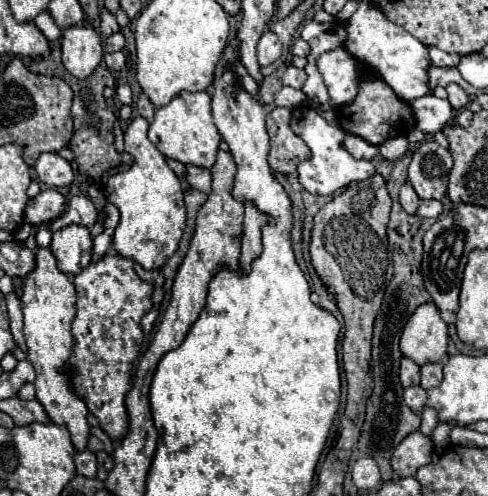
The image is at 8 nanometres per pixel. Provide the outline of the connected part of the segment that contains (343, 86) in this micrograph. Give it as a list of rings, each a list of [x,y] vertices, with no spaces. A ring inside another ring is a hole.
[[[334,48],[330,52],[324,52],[318,58],[316,66],[324,78],[334,108],[354,100],[354,94],[358,94],[362,70],[358,68],[358,62],[350,54],[346,54],[346,50]]]

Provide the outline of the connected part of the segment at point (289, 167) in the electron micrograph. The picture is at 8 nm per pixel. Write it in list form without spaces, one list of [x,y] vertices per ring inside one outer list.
[[[276,106],[266,116],[266,128],[270,134],[270,156],[268,162],[274,172],[296,174],[296,164],[310,158],[310,148],[290,128],[292,112]]]

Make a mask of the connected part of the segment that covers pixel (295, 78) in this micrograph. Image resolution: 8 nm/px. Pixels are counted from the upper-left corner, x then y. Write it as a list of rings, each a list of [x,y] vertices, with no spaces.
[[[288,66],[288,68],[280,74],[280,78],[282,78],[282,84],[286,84],[286,86],[302,88],[302,82],[306,80],[306,74],[304,74],[304,70],[300,70],[300,68]]]

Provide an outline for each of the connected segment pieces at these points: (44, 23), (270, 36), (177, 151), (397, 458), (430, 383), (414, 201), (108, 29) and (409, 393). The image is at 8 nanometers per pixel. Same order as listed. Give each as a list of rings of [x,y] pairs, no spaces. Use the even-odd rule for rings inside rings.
[[[42,12],[34,18],[34,24],[40,28],[40,32],[50,40],[50,42],[58,42],[60,36],[62,36],[62,30],[54,24],[52,16],[48,12]]]
[[[264,32],[258,46],[258,62],[260,66],[268,66],[272,62],[276,62],[282,54],[282,42],[278,40],[278,36],[274,32]]]
[[[180,92],[166,106],[156,108],[154,122],[150,124],[148,138],[156,144],[156,148],[166,156],[174,158],[182,164],[194,164],[210,168],[214,164],[220,134],[214,126],[210,112],[210,94],[208,92]]]
[[[422,432],[408,434],[398,448],[392,454],[392,468],[400,478],[414,476],[420,466],[426,466],[430,462],[430,452],[434,444],[430,436],[424,436]]]
[[[424,364],[424,366],[420,368],[420,372],[422,372],[422,382],[420,382],[420,386],[422,386],[424,390],[434,388],[434,386],[438,386],[438,384],[442,382],[442,366],[440,366],[440,364]]]
[[[406,182],[400,190],[400,204],[402,208],[408,212],[408,214],[416,214],[418,210],[418,204],[420,204],[420,198],[414,194],[414,188]]]
[[[102,10],[102,12],[100,12],[100,20],[102,20],[100,30],[102,30],[102,34],[104,34],[104,36],[112,36],[112,34],[120,32],[120,26],[116,24],[114,14],[110,14],[108,10]]]
[[[410,386],[404,390],[404,402],[412,408],[412,410],[422,410],[426,404],[426,392],[420,386]]]

